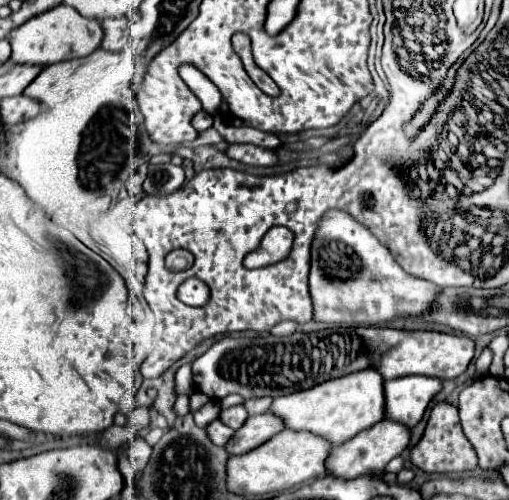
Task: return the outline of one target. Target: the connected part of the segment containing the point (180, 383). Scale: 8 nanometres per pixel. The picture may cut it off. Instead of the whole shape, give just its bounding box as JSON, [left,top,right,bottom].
[174,364,194,396]

